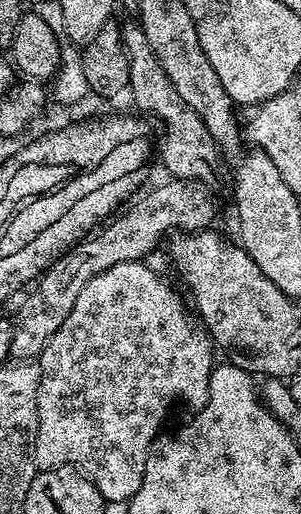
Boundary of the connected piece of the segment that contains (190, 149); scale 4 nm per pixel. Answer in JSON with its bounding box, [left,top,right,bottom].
[120,21,219,182]

